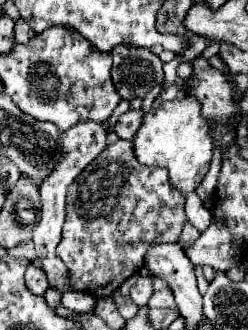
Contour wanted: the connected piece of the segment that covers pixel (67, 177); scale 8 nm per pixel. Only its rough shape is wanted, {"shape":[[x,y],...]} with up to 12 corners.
{"shape":[[80,122],[60,138],[64,160],[40,184],[36,256],[60,294],[72,292],[56,256],[66,190],[106,148],[106,130]]}

